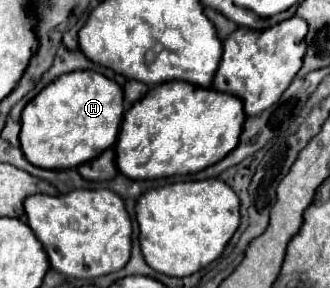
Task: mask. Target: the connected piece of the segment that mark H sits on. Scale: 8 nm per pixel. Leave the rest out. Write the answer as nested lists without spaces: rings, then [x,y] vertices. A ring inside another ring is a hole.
[[[94,70],[62,74],[24,106],[20,118],[22,152],[34,166],[46,170],[76,168],[114,146],[122,114],[124,92],[116,82]]]

